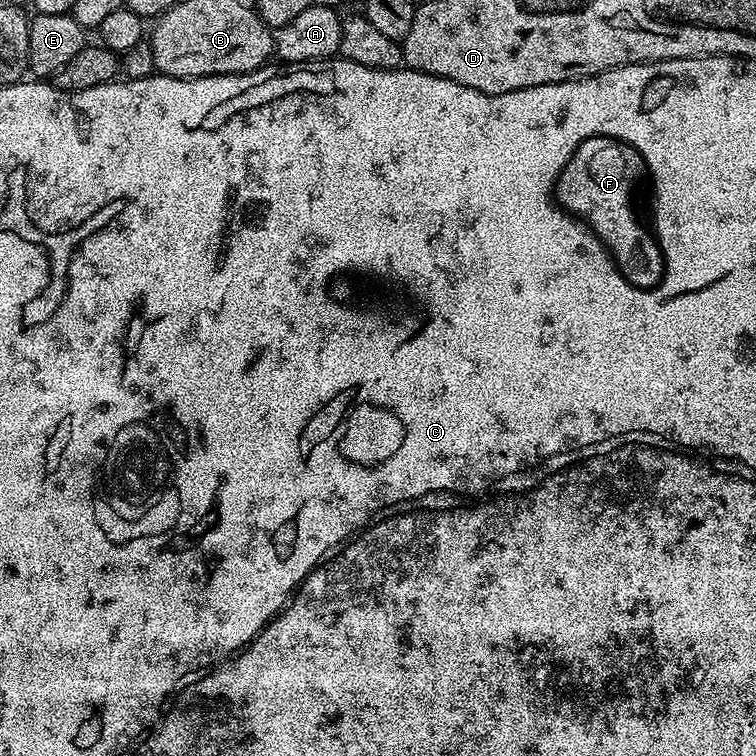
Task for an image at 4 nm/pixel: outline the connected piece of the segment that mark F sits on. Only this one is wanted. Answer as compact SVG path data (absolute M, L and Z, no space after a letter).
M592 132L592 136L576 140L576 148L568 152L568 160L560 164L556 177L556 203L592 229L611 252L622 278L635 288L655 288L664 279L664 255L655 235L647 227L644 229L636 217L636 187L640 180L653 180L656 172L652 172L640 144L632 144L632 140L616 136L616 132Z

